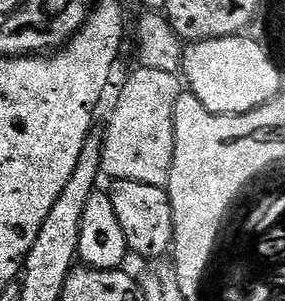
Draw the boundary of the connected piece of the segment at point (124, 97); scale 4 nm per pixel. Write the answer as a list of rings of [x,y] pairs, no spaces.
[[[138,67],[124,84],[107,132],[103,134],[102,170],[112,181],[136,180],[165,188],[175,151],[175,110],[185,92],[178,73]]]

